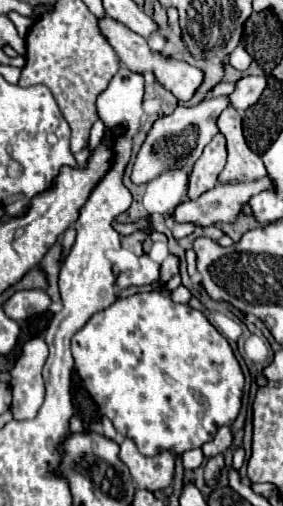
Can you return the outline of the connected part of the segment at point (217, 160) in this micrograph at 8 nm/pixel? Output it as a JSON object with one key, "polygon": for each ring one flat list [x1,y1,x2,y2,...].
{"polygon":[[216,134,194,164,194,170,188,180,188,198,196,200,204,192,214,188,218,174,224,170,224,164,226,164,226,140,222,134]]}

